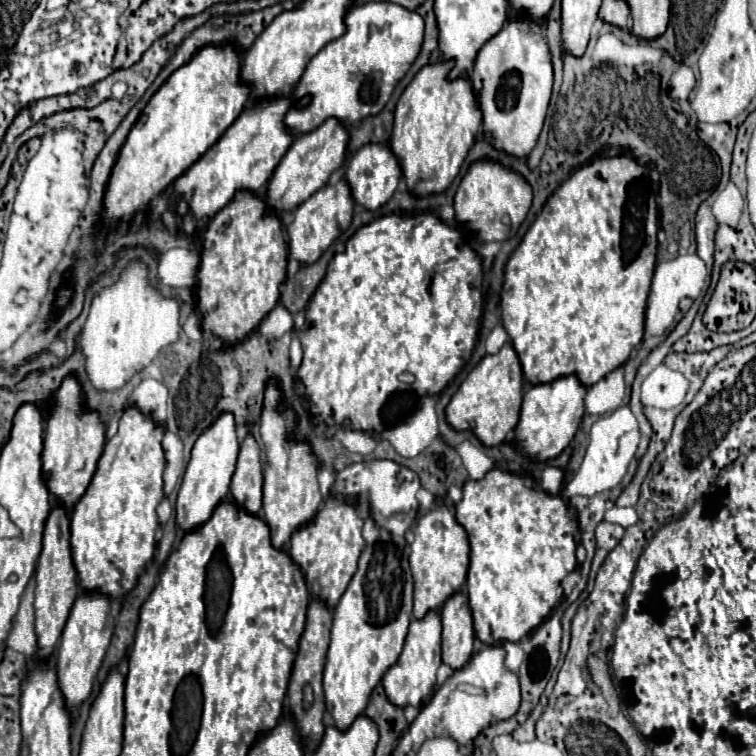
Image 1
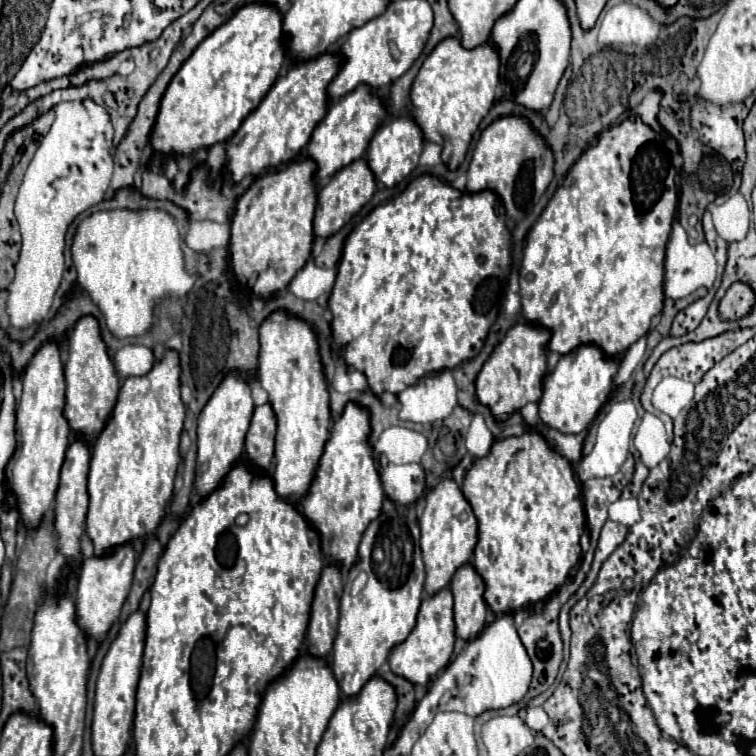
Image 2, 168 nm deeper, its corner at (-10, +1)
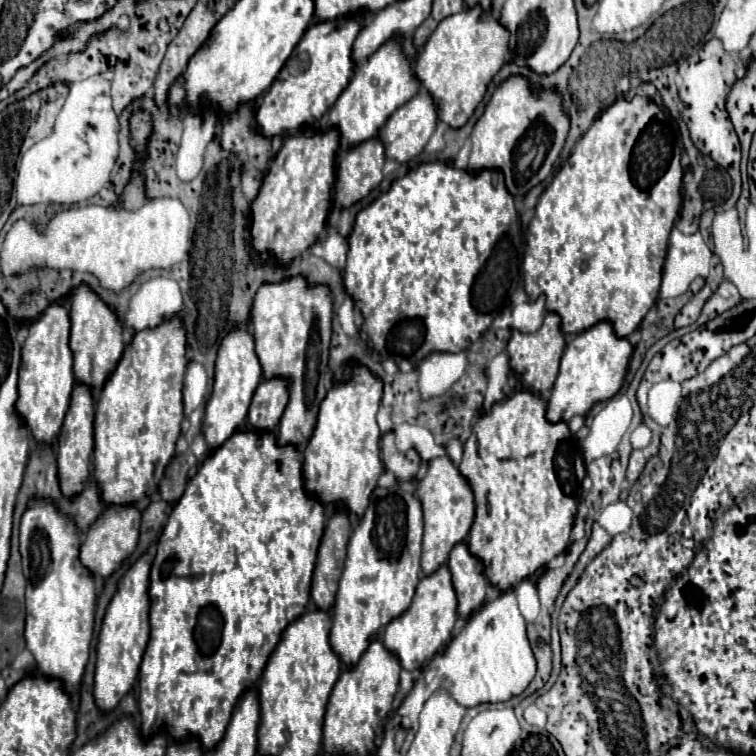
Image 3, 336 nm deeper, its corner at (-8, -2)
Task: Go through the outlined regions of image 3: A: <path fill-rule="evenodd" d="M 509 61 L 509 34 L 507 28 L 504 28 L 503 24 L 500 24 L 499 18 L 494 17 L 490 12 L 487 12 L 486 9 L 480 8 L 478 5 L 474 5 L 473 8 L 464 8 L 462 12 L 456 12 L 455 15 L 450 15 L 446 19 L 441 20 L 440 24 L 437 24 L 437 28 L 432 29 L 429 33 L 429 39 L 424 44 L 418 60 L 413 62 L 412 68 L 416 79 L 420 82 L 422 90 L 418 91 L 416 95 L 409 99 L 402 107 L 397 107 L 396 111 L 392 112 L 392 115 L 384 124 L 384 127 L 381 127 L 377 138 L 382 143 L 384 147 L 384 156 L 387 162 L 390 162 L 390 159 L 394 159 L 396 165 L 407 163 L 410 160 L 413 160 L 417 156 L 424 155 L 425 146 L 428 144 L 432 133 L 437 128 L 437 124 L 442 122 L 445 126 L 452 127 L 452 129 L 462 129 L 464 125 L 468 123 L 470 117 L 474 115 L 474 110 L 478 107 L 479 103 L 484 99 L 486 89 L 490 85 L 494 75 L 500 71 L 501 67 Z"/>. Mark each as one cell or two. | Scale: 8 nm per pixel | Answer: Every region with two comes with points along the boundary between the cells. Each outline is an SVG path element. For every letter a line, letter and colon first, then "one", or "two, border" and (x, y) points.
A: two, border (422, 89), (432, 99), (439, 121)

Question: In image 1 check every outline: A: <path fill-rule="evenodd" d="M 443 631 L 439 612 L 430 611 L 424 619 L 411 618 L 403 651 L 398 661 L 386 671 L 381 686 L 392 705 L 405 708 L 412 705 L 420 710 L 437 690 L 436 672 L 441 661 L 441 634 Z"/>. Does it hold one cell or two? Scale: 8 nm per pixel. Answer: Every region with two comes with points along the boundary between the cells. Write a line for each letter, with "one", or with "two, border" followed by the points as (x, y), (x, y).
A: one

